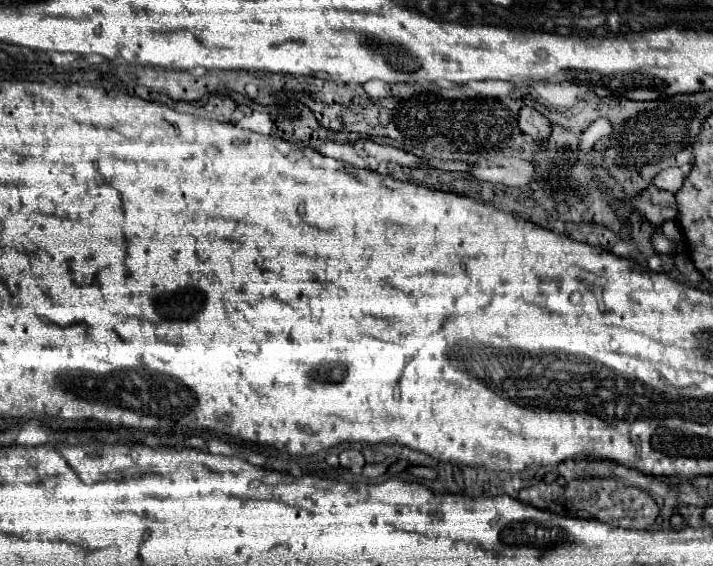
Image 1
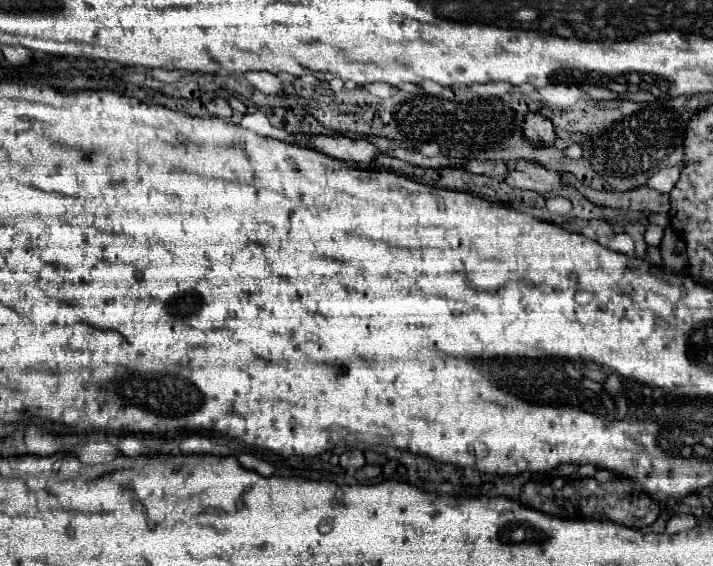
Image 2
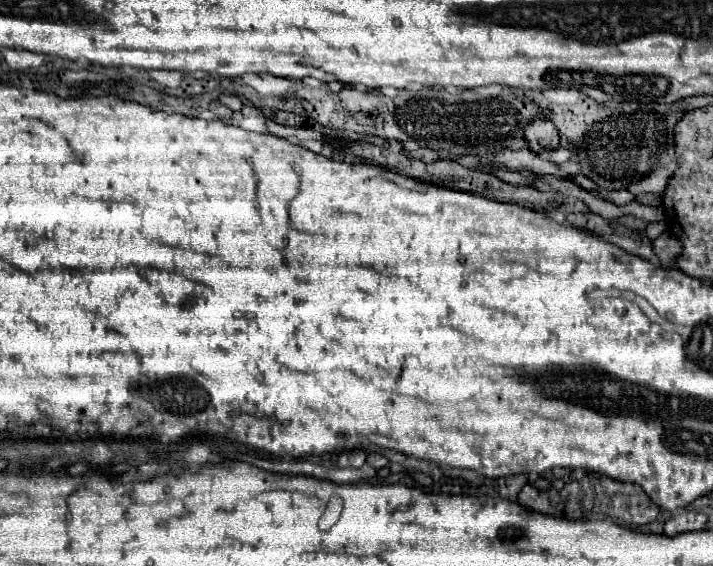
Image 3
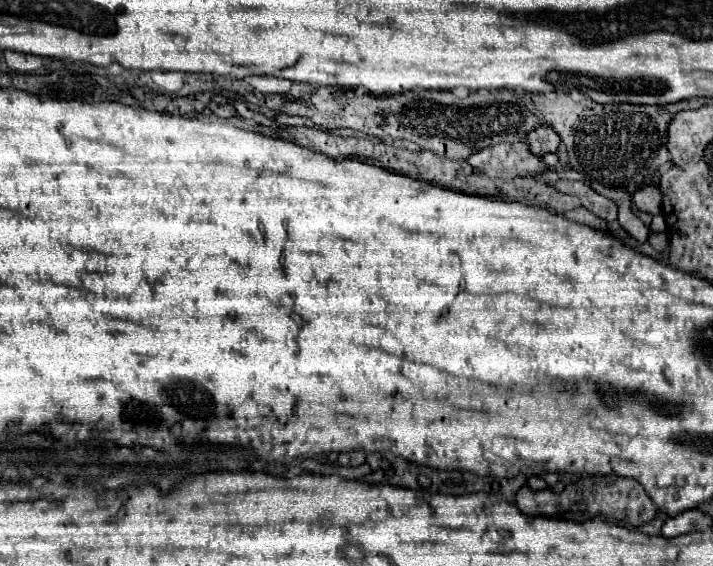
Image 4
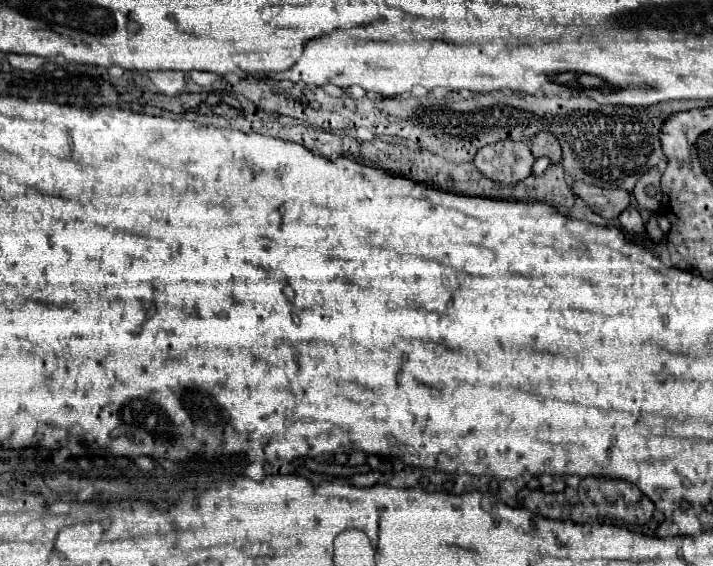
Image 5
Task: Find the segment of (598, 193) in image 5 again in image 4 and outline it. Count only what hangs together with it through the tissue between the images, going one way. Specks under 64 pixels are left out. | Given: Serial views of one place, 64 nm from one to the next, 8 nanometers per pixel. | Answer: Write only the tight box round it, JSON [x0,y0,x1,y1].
[554,180,618,222]

